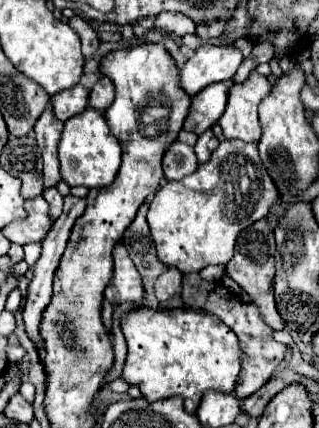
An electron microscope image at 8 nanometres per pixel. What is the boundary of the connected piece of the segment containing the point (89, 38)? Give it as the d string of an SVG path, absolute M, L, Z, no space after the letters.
M71 17L69 19L69 25L79 33L79 37L81 37L81 43L83 43L83 55L89 59L89 57L93 57L95 55L95 51L99 49L99 35L97 35L97 31L85 21L85 19L81 19L81 17Z

